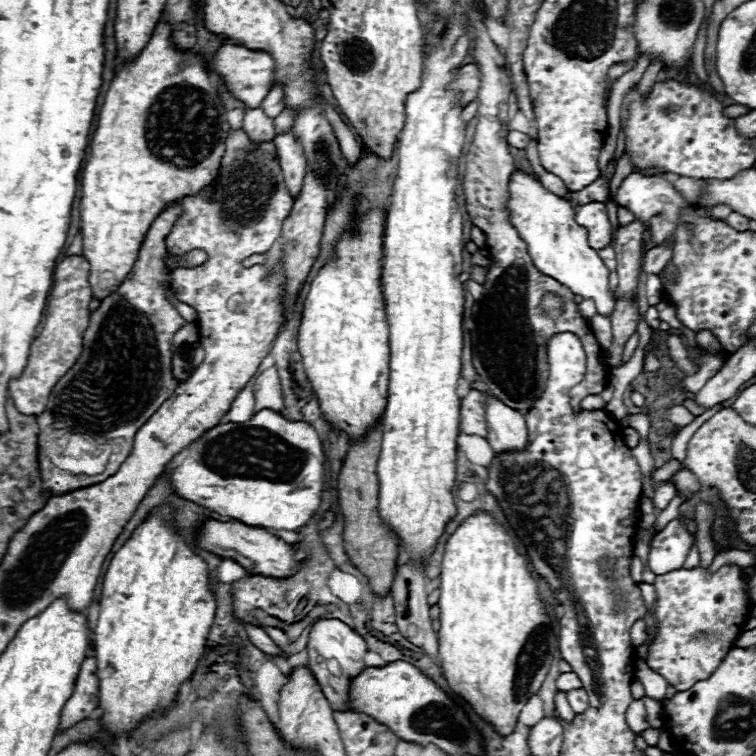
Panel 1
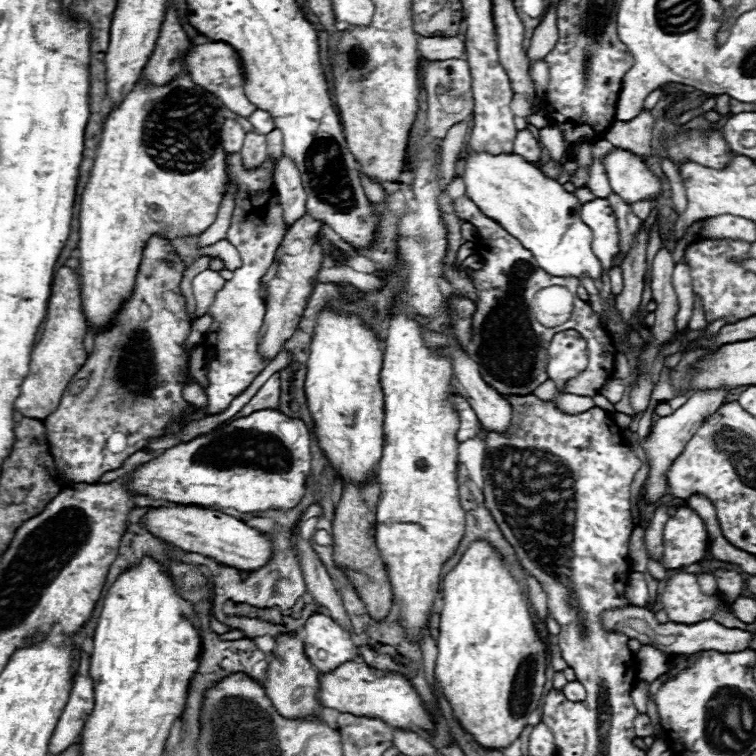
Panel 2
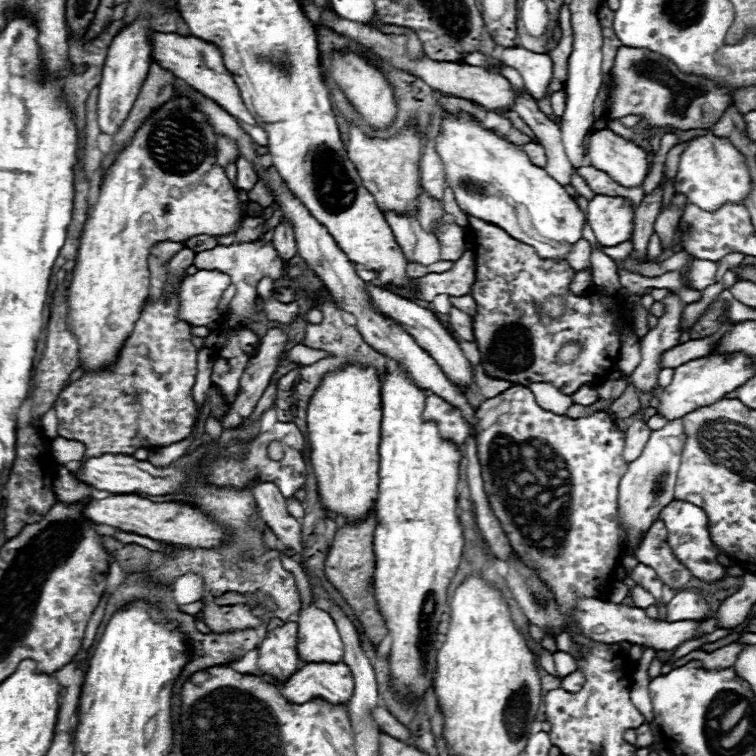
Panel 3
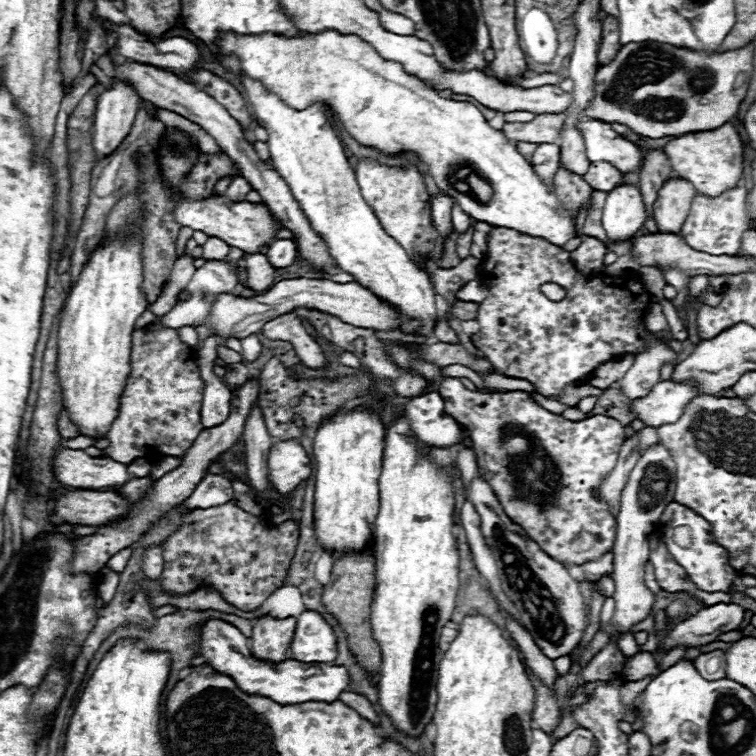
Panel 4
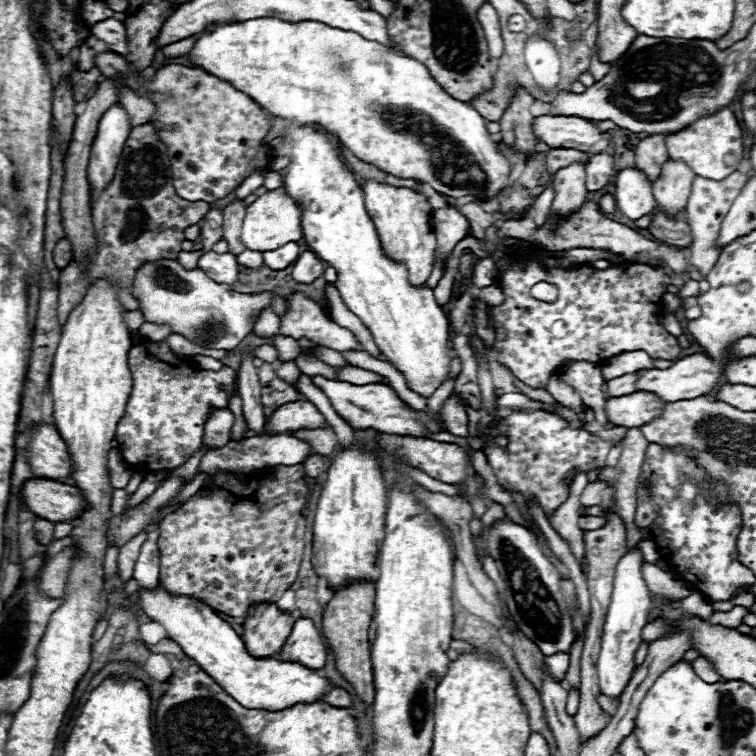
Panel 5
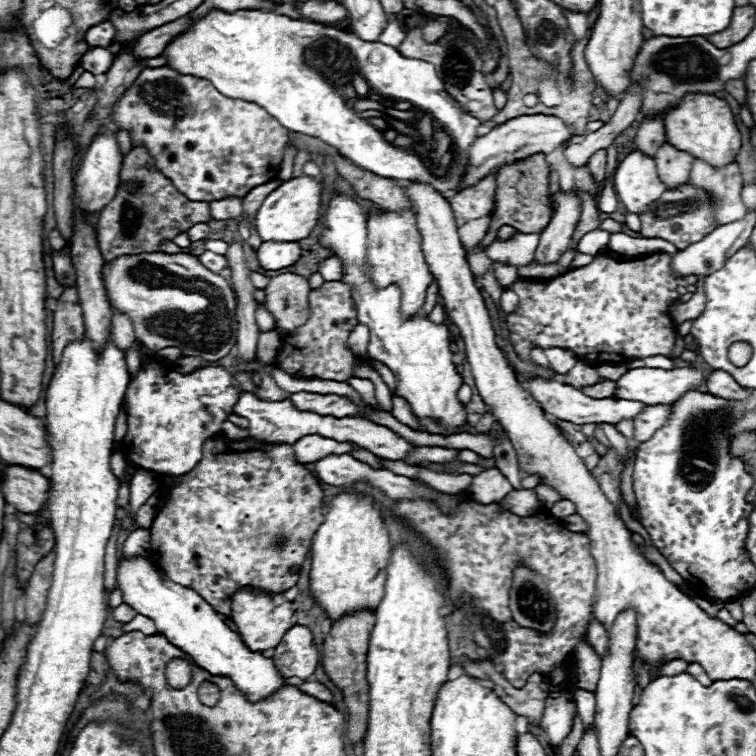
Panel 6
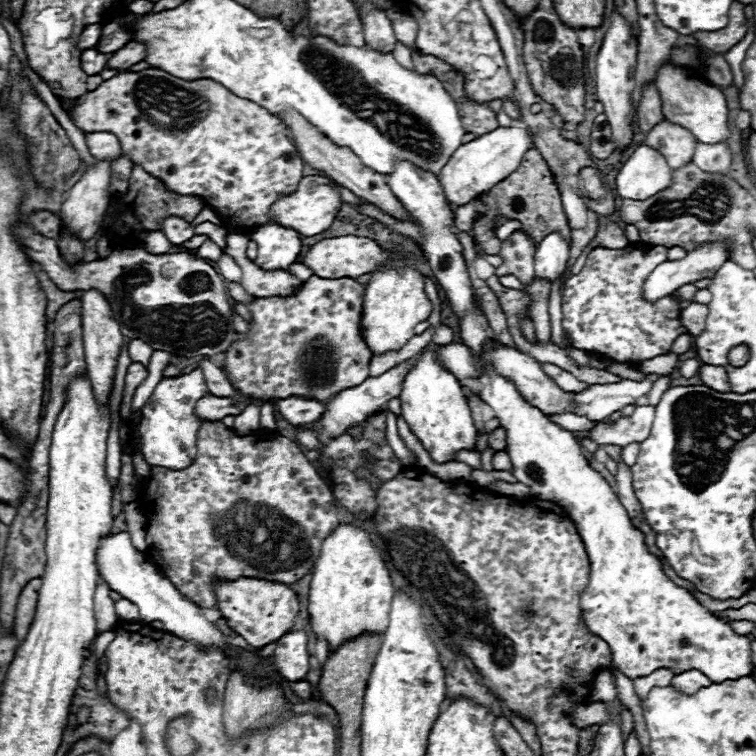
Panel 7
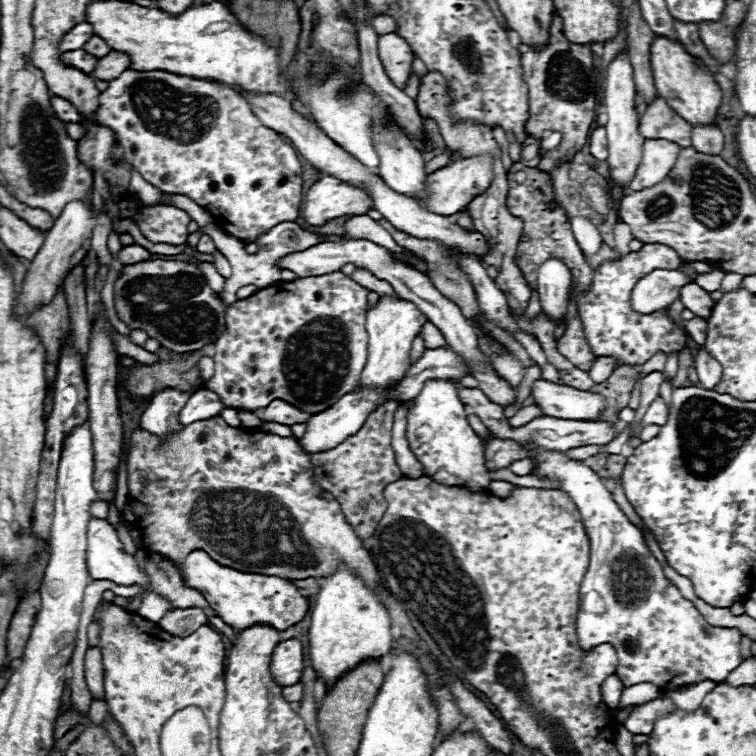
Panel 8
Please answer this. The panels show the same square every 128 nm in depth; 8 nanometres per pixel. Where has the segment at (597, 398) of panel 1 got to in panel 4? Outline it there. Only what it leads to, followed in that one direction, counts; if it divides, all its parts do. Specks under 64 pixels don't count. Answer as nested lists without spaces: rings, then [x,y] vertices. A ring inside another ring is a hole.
[[[438,318],[436,326],[434,326],[434,332],[432,332],[432,338],[434,340],[440,340],[440,342],[448,342],[448,344],[460,344],[458,340],[458,334],[450,328],[450,324],[442,318]],[[486,374],[482,376],[484,380],[484,390],[482,392],[500,392],[500,390],[522,390],[522,392],[538,392],[534,384],[528,380],[510,380],[508,376],[502,374]]]

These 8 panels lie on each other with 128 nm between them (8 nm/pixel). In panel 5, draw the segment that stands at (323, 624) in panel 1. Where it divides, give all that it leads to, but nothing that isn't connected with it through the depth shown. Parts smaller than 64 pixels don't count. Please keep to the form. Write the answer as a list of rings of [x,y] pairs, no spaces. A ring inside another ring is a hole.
[[[298,618],[292,634],[280,650],[280,660],[300,662],[308,668],[324,668],[328,648],[316,624],[310,618]]]

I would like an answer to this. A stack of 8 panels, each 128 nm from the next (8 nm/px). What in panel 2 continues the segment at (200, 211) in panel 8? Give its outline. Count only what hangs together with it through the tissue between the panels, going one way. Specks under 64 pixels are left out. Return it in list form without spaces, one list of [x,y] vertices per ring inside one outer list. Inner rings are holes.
[[[280,156],[274,172],[274,186],[280,196],[280,204],[284,208],[284,220],[290,228],[304,212],[306,212],[306,192],[302,188],[302,180],[298,176],[296,164],[288,156]]]

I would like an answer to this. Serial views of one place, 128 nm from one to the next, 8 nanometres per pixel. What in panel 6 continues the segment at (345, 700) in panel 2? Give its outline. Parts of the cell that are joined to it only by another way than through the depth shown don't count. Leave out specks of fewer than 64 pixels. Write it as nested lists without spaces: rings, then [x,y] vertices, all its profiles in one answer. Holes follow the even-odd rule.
[[[148,558],[122,560],[116,580],[116,586],[124,592],[124,602],[136,612],[148,616],[156,624],[158,634],[166,636],[174,646],[190,654],[192,660],[212,676],[230,676],[232,684],[250,702],[266,700],[282,686],[288,686],[272,658],[264,658],[260,652],[250,652],[242,638],[228,628],[228,624],[218,616],[218,612],[214,612],[214,608],[210,608],[210,604],[206,604],[206,600],[202,600],[202,596],[168,580],[148,562]]]

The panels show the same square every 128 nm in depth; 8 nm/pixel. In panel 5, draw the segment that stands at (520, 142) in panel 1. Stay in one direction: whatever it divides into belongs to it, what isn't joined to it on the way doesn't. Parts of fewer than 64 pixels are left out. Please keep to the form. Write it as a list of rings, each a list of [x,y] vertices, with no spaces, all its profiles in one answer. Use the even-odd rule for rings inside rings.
[[[550,148],[550,150],[544,152],[546,172],[548,172],[552,178],[554,178],[554,174],[556,174],[560,168],[572,164],[574,160],[586,162],[586,160],[588,160],[588,154],[578,152],[578,150],[574,150],[574,148]],[[550,180],[550,182],[548,182],[548,186],[546,186],[546,190],[544,190],[544,192],[538,196],[538,200],[536,200],[534,222],[536,222],[538,226],[546,220],[546,214],[550,212],[552,202],[554,202],[554,184],[552,184],[552,180]]]

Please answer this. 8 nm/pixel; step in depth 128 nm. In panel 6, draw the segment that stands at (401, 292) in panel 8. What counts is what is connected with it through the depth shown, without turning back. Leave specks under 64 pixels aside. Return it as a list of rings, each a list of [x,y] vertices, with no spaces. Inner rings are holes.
[[[336,256],[326,258],[326,260],[320,264],[320,270],[318,270],[318,272],[322,274],[322,278],[324,278],[326,282],[340,280],[340,276],[342,276],[342,266],[340,266],[340,260],[338,260]]]

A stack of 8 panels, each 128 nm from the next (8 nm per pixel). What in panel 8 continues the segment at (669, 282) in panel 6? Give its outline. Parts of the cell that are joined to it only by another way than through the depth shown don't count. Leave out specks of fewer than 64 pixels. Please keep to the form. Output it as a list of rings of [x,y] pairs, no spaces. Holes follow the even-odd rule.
[[[644,244],[638,252],[630,252],[624,258],[616,260],[606,260],[594,270],[592,284],[586,292],[582,292],[582,296],[578,296],[576,306],[580,312],[586,342],[596,356],[612,356],[618,358],[622,364],[640,366],[658,352],[682,350],[686,346],[688,332],[668,316],[668,310],[654,314],[638,314],[630,308],[630,294],[640,278],[650,274],[654,268],[678,266],[682,264],[672,248],[662,244]]]

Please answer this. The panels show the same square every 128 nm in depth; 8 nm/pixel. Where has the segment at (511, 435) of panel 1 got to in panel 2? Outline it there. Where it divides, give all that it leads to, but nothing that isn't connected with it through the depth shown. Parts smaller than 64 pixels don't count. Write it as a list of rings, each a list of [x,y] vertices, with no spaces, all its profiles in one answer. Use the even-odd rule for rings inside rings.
[[[426,334],[424,338],[426,338],[428,344],[434,344],[434,346],[448,346],[448,348],[450,348],[450,354],[452,354],[452,360],[454,360],[454,362],[452,362],[452,364],[454,364],[452,386],[454,386],[456,394],[464,396],[464,398],[470,402],[470,406],[474,408],[474,412],[476,412],[476,416],[478,416],[482,428],[488,430],[488,432],[498,432],[498,434],[508,432],[508,428],[510,428],[510,424],[512,424],[512,408],[510,408],[508,400],[506,400],[504,396],[500,396],[494,388],[490,388],[490,386],[482,380],[476,362],[474,362],[468,354],[462,352],[460,344],[458,344],[454,338],[448,338],[448,336],[444,336],[444,334]]]

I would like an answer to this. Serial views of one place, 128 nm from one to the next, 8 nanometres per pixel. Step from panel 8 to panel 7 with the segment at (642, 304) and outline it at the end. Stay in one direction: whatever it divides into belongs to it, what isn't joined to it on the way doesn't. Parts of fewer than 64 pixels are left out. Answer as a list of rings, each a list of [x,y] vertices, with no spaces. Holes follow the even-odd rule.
[[[704,242],[700,248],[686,252],[680,260],[662,262],[644,282],[644,296],[648,300],[658,300],[676,292],[684,284],[710,278],[726,260],[726,242]]]

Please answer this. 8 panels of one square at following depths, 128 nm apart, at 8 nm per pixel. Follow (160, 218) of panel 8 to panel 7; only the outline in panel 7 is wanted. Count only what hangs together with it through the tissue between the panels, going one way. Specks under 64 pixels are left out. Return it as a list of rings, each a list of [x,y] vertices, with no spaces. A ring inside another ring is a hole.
[[[166,218],[162,224],[162,232],[172,244],[184,244],[194,236],[194,226],[182,218]]]

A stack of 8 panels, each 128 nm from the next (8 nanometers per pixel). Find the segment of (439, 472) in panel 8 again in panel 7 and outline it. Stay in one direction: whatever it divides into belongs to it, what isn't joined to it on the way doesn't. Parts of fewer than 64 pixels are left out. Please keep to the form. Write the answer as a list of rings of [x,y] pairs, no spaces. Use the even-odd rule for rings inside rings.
[[[424,352],[416,360],[416,366],[406,374],[406,380],[402,382],[400,402],[404,420],[408,422],[414,436],[422,442],[424,450],[428,450],[436,462],[454,460],[452,454],[456,450],[472,450],[478,430],[472,422],[468,402],[462,394],[462,384],[452,372],[442,366],[434,352]]]

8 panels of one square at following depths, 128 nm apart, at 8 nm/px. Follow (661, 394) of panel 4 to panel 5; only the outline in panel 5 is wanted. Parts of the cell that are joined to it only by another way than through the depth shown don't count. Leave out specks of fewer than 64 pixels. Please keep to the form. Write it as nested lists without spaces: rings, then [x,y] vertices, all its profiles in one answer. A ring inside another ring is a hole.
[[[634,392],[620,398],[610,398],[606,402],[606,416],[616,426],[640,428],[650,420],[662,416],[666,402],[658,400],[652,392]]]

